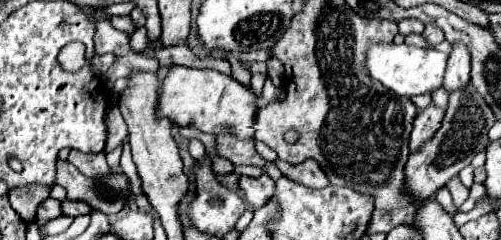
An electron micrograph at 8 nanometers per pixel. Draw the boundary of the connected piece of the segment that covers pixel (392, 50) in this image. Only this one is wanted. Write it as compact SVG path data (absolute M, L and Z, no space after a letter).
M406 43L402 45L374 45L368 51L368 71L370 75L380 81L384 87L394 91L402 97L432 93L438 87L442 87L444 71L446 71L448 55L436 51L436 49L420 49L410 47Z

